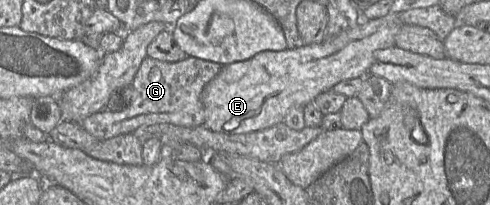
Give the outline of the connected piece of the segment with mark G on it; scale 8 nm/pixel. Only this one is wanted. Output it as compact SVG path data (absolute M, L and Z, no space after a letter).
M145 57L131 84L133 97L130 105L119 112L102 110L78 123L99 140L121 134L138 134L144 128L169 123L183 127L197 127L205 123L205 111L201 101L204 87L220 72L219 63L187 57L178 62L159 61Z

